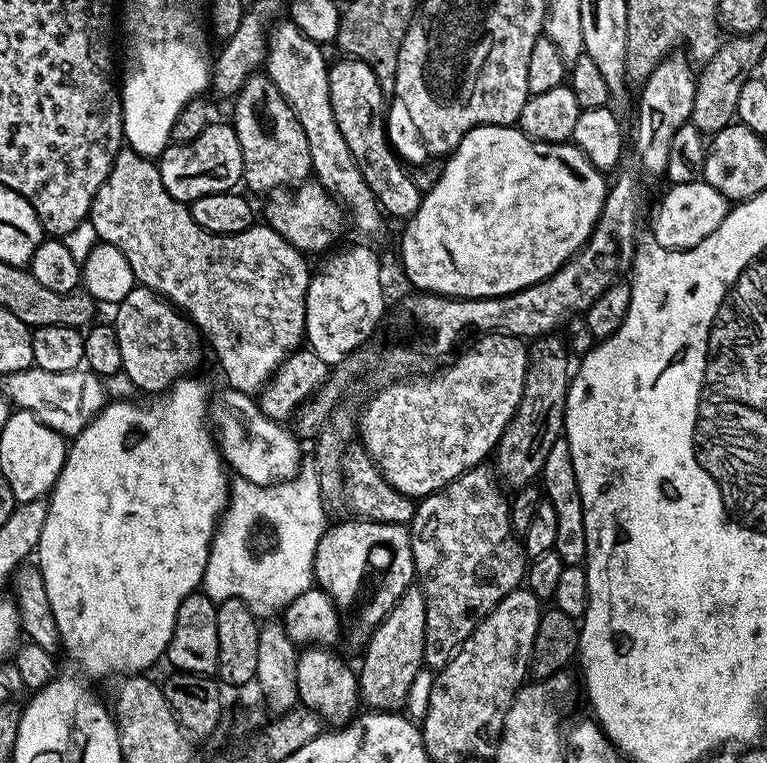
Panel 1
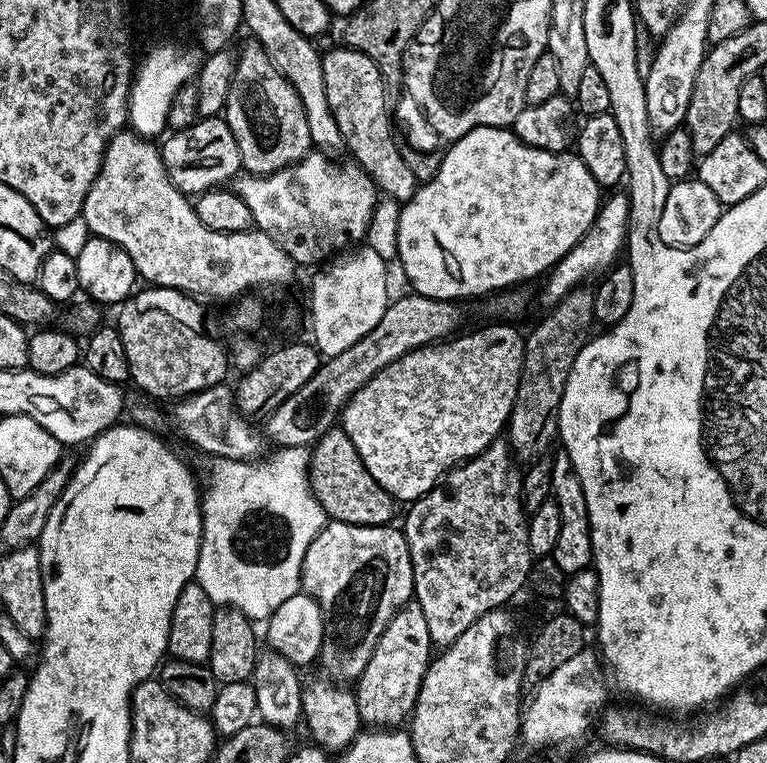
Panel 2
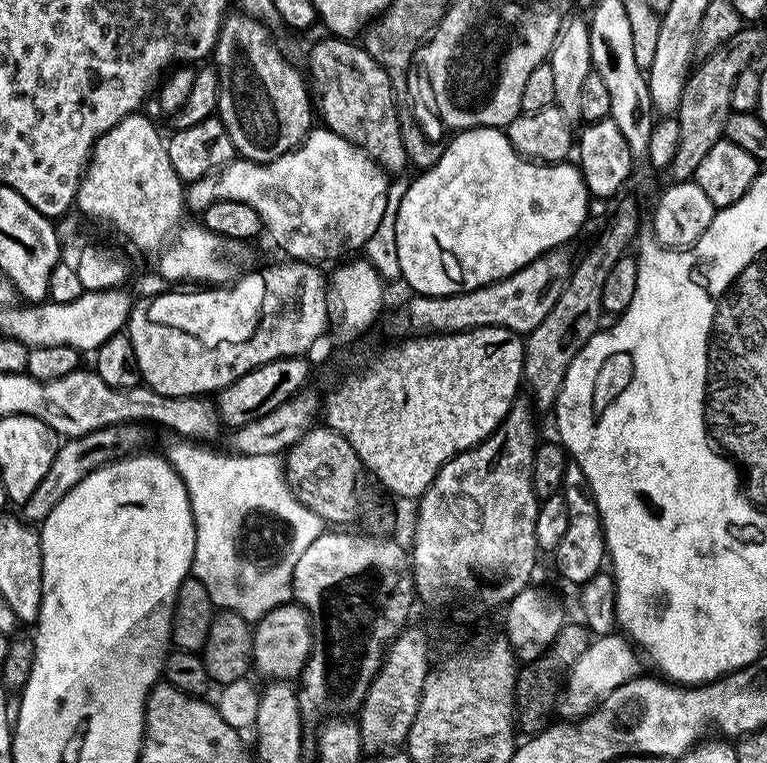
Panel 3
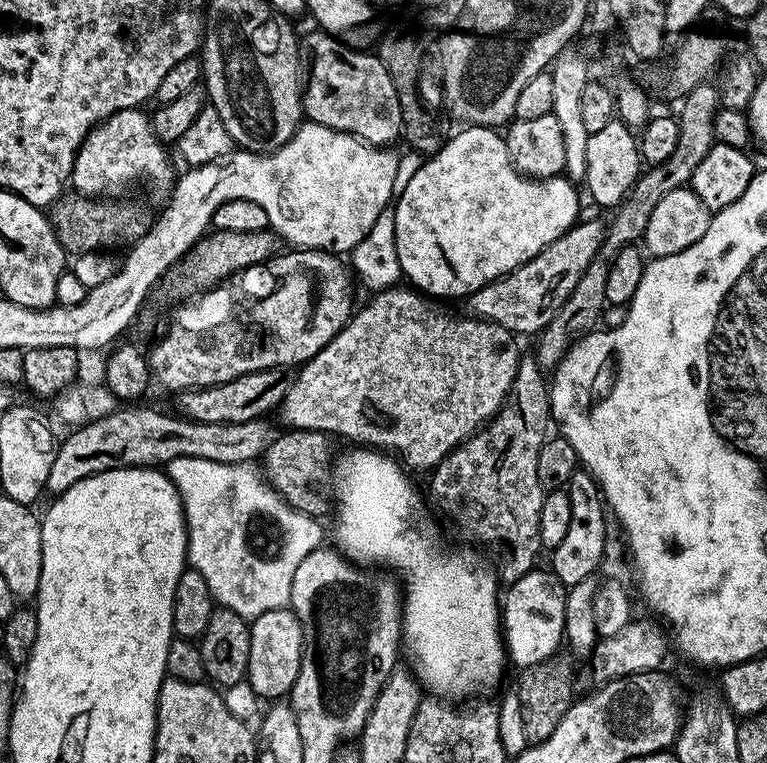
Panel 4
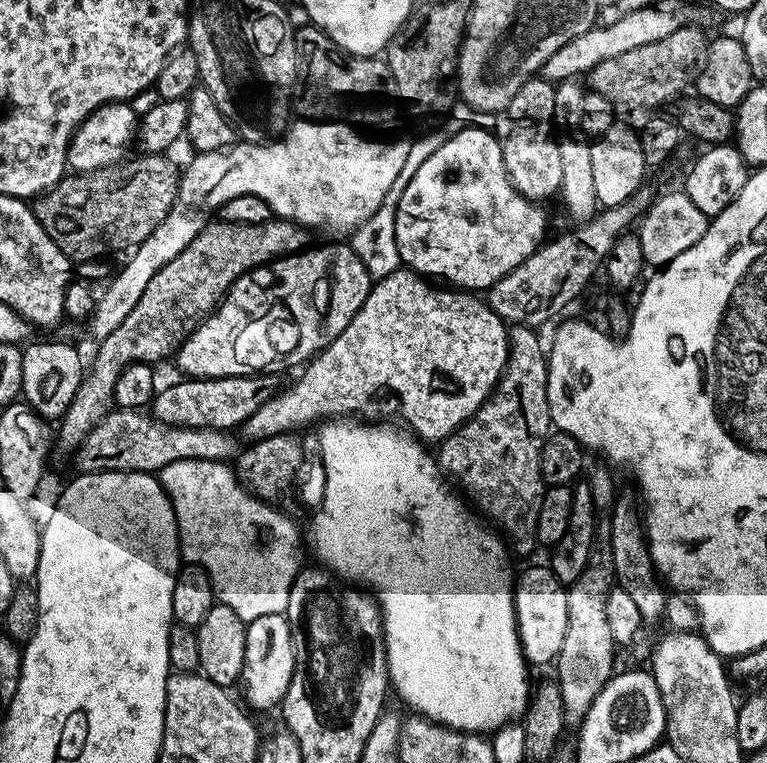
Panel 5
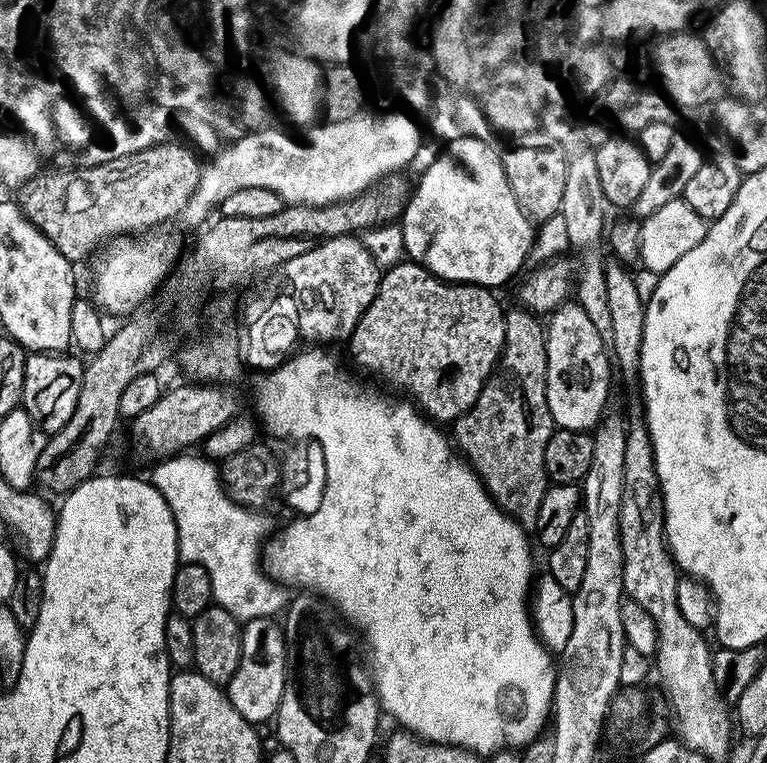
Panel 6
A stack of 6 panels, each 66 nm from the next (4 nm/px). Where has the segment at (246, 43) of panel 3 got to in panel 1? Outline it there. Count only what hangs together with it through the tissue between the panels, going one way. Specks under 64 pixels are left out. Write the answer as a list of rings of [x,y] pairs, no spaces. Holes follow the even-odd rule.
[[[266,74],[251,76],[236,93],[234,103],[236,109],[230,123],[236,129],[244,159],[243,183],[256,192],[272,193],[304,184],[313,175],[310,146],[290,102],[282,98],[278,86]]]

